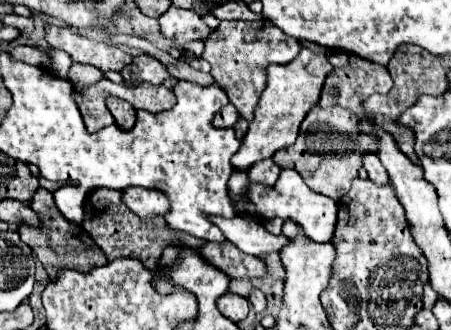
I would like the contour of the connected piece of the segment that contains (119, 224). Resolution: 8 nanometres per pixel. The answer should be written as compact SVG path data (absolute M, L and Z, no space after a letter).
M92 190L86 198L86 220L84 230L92 236L92 240L100 246L100 250L106 254L106 258L112 262L116 258L136 258L146 268L156 266L156 260L160 258L160 252L164 250L164 244L188 244L200 248L204 242L194 240L194 236L184 236L180 232L168 232L168 226L164 224L162 216L152 218L138 218L134 212L130 212L122 200L122 192L118 190Z

